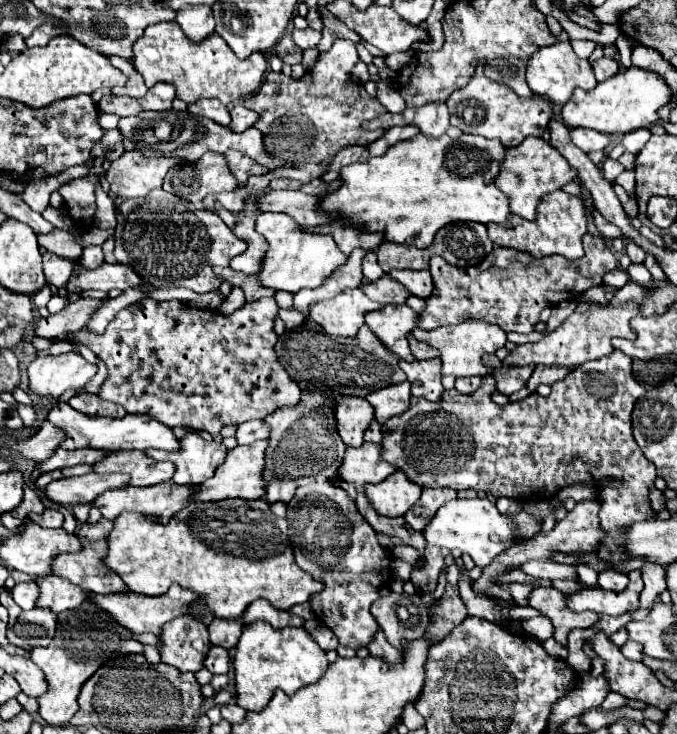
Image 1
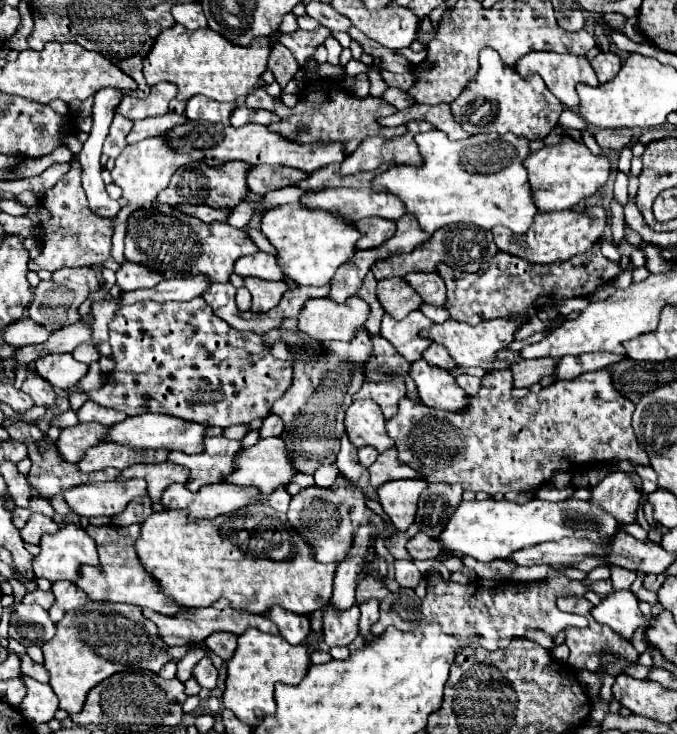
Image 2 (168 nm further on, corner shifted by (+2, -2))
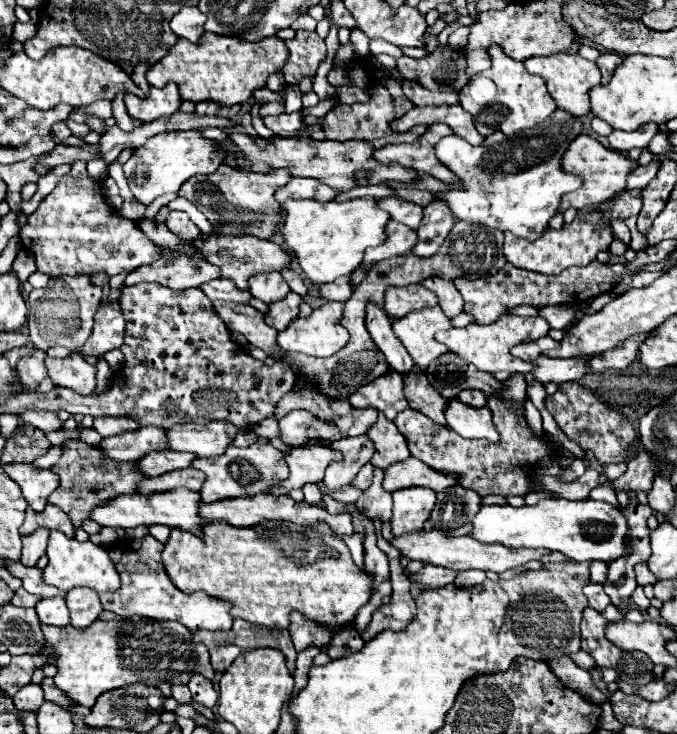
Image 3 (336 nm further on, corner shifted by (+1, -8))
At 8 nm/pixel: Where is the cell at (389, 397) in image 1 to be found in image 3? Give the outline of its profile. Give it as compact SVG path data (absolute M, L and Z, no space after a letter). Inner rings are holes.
M394 370L368 382L366 386L360 386L360 390L356 390L356 394L348 398L348 402L358 408L374 406L388 420L394 420L398 412L408 408L408 400L402 392L402 376Z

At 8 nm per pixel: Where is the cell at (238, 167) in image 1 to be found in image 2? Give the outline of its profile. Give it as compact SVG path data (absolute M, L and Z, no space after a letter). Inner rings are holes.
M251 166L247 172L247 188L259 196L269 190L279 190L307 178L305 172L287 166Z

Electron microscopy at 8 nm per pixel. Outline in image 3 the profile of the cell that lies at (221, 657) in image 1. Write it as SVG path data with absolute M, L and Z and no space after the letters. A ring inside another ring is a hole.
M194 674L192 680L188 682L188 688L192 692L192 700L206 706L206 708L212 708L218 700L218 692L214 690L212 682L206 680L202 674Z

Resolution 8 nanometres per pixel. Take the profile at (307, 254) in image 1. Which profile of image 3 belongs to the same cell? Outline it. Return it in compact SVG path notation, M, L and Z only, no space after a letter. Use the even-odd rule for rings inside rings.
M366 196L326 204L314 200L288 200L282 204L286 214L280 232L312 282L324 284L348 276L362 264L366 248L384 244L384 226L388 224L390 214L380 210L376 202L374 196Z

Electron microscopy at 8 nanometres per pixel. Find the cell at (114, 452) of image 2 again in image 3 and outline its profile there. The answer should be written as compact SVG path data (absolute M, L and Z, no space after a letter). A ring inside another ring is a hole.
M164 450L164 452L150 452L142 460L138 460L138 468L142 470L144 476L160 476L172 470L184 470L190 468L192 460L196 456L188 452L174 452L174 450Z

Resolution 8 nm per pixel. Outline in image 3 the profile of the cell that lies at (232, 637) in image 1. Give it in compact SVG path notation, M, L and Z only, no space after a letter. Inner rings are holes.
M218 646L218 648L212 648L210 650L210 662L212 662L212 668L216 672L224 672L240 654L242 650L238 646Z

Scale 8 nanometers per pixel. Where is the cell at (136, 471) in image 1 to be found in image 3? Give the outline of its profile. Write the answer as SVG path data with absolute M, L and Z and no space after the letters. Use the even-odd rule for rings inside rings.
M196 468L188 470L174 470L156 478L146 478L140 486L142 494L154 494L154 492L168 492L174 488L188 488L188 490L200 490L204 484L204 472Z

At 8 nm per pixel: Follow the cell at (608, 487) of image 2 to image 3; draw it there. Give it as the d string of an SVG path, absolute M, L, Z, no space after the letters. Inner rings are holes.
M638 450L636 456L628 462L628 470L618 480L614 480L612 486L614 490L632 490L646 494L652 488L652 482L658 472L658 462L646 450Z

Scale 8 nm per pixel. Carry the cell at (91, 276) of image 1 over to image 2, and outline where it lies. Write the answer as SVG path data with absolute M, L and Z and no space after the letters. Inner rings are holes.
M123 262L121 268L117 270L117 286L123 292L137 290L137 288L153 288L155 284L161 282L161 276L149 268L143 268L139 264Z

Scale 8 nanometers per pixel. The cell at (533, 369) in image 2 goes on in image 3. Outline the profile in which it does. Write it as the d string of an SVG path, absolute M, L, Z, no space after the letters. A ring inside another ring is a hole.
M538 358L534 362L534 376L540 382L570 382L578 380L584 374L588 374L588 362L590 358L568 358L568 360L556 360L556 358Z

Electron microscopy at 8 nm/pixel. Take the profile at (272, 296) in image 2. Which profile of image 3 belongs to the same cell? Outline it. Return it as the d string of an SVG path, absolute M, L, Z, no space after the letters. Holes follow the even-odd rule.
M290 292L284 300L270 304L270 312L266 314L266 324L270 324L276 330L288 328L288 324L298 318L300 304L302 304L302 298L296 292Z

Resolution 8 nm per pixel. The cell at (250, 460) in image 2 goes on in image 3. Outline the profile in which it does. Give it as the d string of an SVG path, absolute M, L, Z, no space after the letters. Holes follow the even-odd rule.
M306 444L306 446L292 446L292 452L286 454L286 462L290 468L290 478L282 484L274 486L272 492L276 496L290 494L290 490L302 488L308 482L322 482L324 470L332 462L340 462L342 454L338 450L332 450L324 444Z

